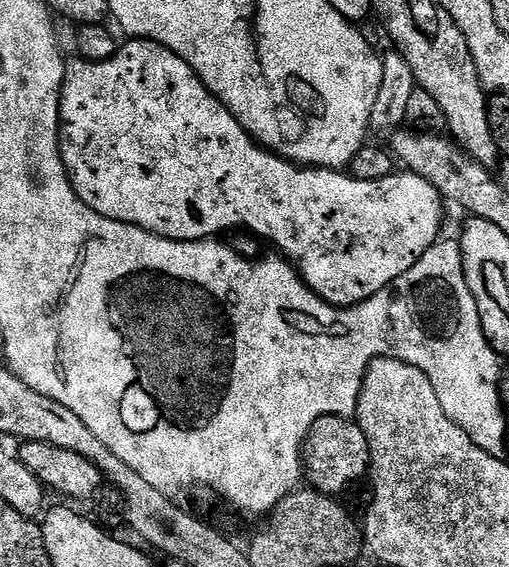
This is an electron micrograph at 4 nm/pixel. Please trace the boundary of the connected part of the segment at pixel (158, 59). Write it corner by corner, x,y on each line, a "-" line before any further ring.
129,39
118,48
116,55
106,61
70,60
65,67
65,82
61,88
61,157
69,171
73,190
99,215
119,223
138,225
156,237
172,241
208,241
220,238
228,229
246,229
274,245
284,260
292,263
309,290
329,305
352,307
361,305
379,291
383,291
399,275
406,273
442,236
441,205
443,198
427,179
408,171
394,172
393,176
378,181
360,181
336,169
302,167
257,144
249,132
231,115
231,111
218,97
213,96
204,83
193,74
191,67
175,51
154,41

